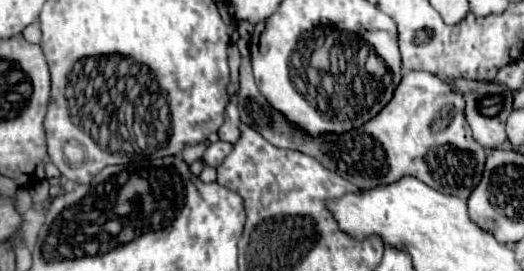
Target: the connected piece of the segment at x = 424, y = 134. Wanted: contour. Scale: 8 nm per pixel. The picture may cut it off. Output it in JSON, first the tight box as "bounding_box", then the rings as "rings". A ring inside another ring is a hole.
{"bounding_box":[238,58,486,200],"rings":[[[244,58],[240,66],[238,110],[242,122],[260,132],[270,144],[314,156],[322,166],[362,190],[394,184],[402,176],[414,176],[442,194],[468,200],[482,178],[486,162],[484,148],[472,138],[466,122],[462,94],[456,92],[450,80],[442,80],[430,72],[406,72],[390,104],[358,130],[340,136],[324,134],[310,138],[264,100],[256,88],[250,60]]]}

